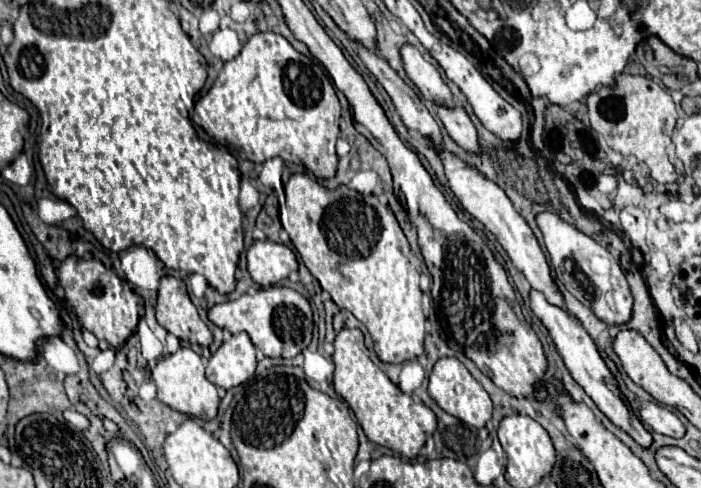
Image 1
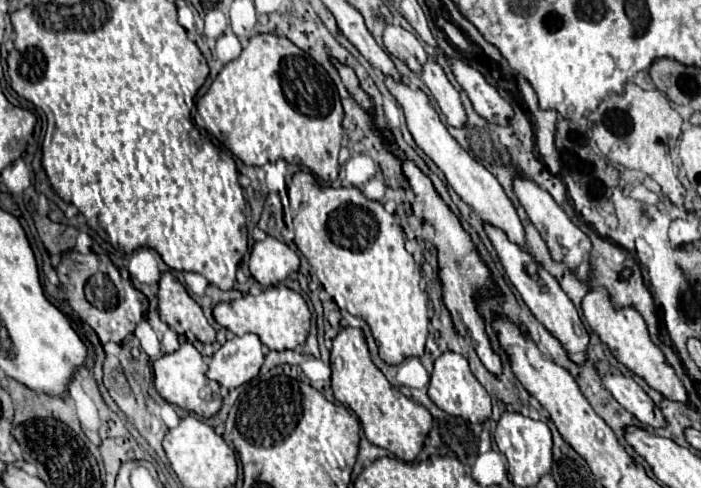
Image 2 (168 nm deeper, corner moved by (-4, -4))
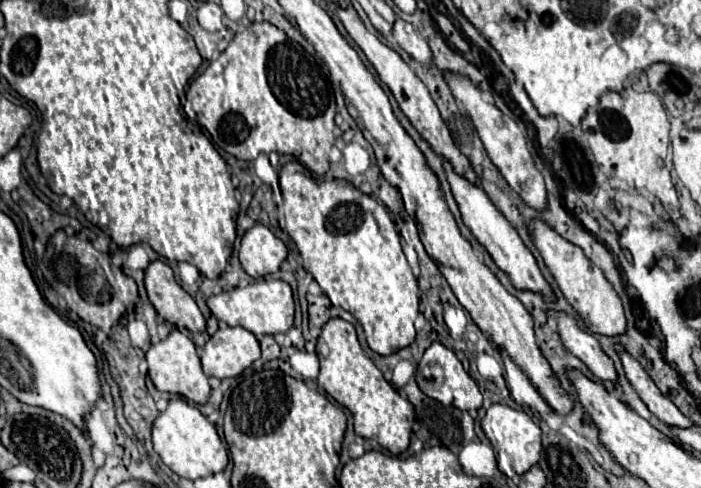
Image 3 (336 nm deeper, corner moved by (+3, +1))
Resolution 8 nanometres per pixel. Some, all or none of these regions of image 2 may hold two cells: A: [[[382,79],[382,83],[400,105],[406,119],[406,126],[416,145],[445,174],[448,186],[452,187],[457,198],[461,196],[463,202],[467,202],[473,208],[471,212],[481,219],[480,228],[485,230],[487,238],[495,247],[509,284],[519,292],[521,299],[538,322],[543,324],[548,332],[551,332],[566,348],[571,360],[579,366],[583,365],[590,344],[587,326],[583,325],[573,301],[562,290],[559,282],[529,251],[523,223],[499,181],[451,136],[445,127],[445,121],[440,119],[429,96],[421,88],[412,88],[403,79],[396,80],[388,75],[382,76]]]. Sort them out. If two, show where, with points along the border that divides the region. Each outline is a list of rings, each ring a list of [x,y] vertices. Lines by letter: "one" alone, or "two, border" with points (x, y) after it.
A: two, border (482, 221), (487, 221), (498, 227), (513, 242), (527, 249)

